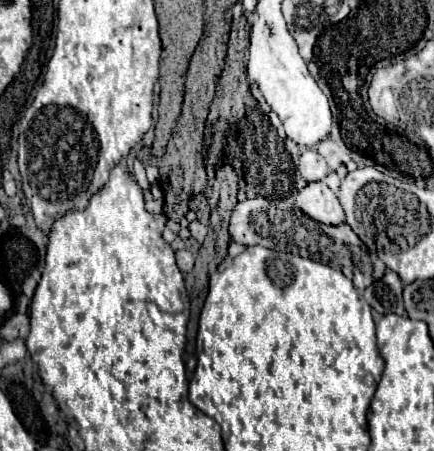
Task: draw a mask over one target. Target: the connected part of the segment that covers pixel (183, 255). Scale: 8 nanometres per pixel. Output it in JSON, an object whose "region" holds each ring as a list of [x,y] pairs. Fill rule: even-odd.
{"region":[[[187,249],[175,251],[175,257],[177,257],[177,265],[179,265],[179,269],[183,273],[187,273],[187,271],[193,269],[193,255],[191,255],[191,251],[187,251]]]}

